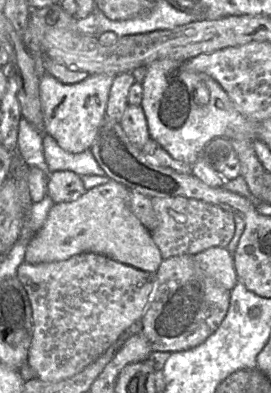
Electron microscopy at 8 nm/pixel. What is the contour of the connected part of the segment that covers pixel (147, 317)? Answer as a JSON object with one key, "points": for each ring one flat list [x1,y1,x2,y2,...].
{"points":[[190,254,163,259,155,275,155,286,141,318,141,333,147,338,152,351,185,351,203,343,225,318,230,305,231,291,206,275,195,261,194,255]]}

